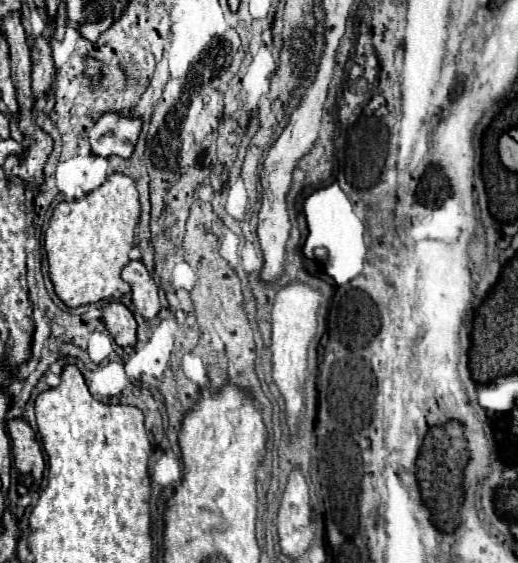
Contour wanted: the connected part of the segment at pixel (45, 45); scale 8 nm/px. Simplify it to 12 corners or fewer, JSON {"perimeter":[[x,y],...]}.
{"perimeter":[[49,39],[31,43],[35,97],[45,97],[53,83]]}

